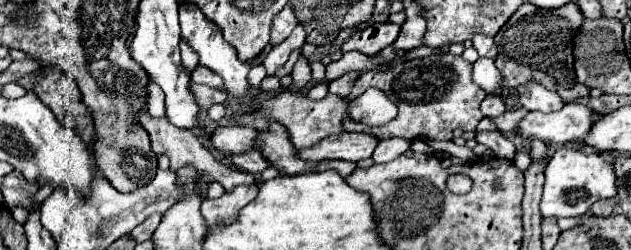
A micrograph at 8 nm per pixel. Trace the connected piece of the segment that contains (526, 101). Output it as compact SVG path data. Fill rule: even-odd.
M523 84L517 88L519 94L519 104L527 110L539 110L539 112L553 112L559 110L559 106L563 106L563 100L559 98L559 94L539 86L539 84Z

